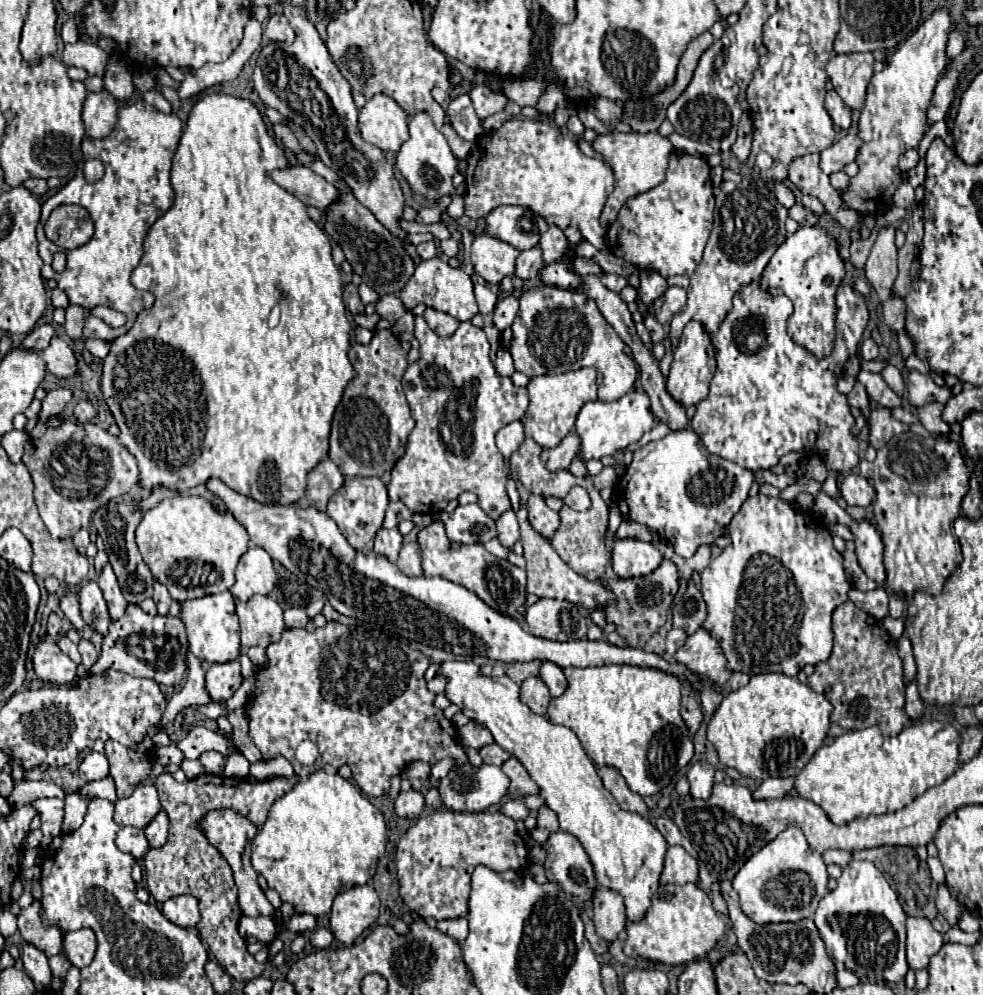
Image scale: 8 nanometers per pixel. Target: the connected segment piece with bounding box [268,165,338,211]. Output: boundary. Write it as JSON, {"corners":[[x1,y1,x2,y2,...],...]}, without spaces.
{"corners":[[288,165,284,169,268,171,268,175,304,205,314,205,320,211,326,211,326,207,338,199,338,189,308,167]]}

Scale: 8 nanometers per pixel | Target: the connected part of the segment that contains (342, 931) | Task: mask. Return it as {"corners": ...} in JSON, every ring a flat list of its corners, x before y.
{"corners":[[358,885,338,893,330,915,334,937,344,945,352,945,378,919,378,909,380,899,370,885]]}

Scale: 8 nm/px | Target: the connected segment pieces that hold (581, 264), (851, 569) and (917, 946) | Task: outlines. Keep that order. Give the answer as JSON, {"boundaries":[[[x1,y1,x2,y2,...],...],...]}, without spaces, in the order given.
{"boundaries":[[[580,257,574,261,574,269,582,275,602,275,602,269,600,265,594,261,594,259,586,259,586,257]],[[846,541,846,551,844,551,844,569,846,569,846,575,848,579,852,581,852,585,860,591,872,591,876,589,878,585,866,577,866,573,860,569,858,561,856,561,856,555,854,555,854,543,852,541]],[[908,917,906,929,908,929,908,941,906,941,908,965,914,971,926,969,930,957,938,953,940,947,944,945,944,939,924,917]]]}

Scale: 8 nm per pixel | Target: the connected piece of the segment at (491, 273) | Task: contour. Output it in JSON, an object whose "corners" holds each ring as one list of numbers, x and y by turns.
{"corners":[[478,235,472,243,470,261,474,271,490,285,498,285,506,275,514,275,514,261,520,255,512,245,490,235]]}

